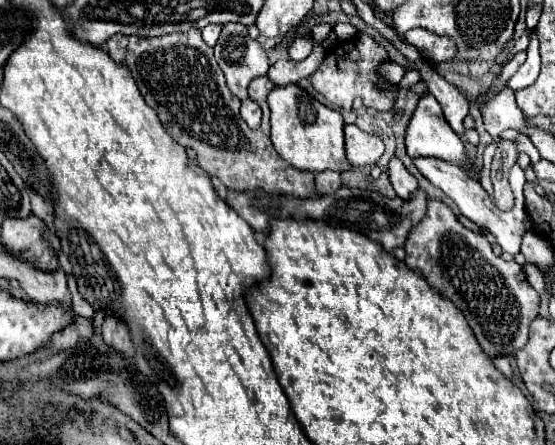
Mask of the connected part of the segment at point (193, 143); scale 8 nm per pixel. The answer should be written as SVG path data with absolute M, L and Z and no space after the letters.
M190 29L186 33L170 33L152 39L118 33L108 41L108 51L114 61L124 61L130 67L142 97L158 113L172 139L184 147L192 147L198 155L198 163L230 191L262 189L268 191L270 197L322 197L314 189L314 175L282 161L272 147L266 95L274 89L274 83L266 75L254 79L248 87L250 99L256 101L264 113L262 125L252 131L240 117L240 99L226 87L224 73L220 71L212 49L202 41L200 31Z

